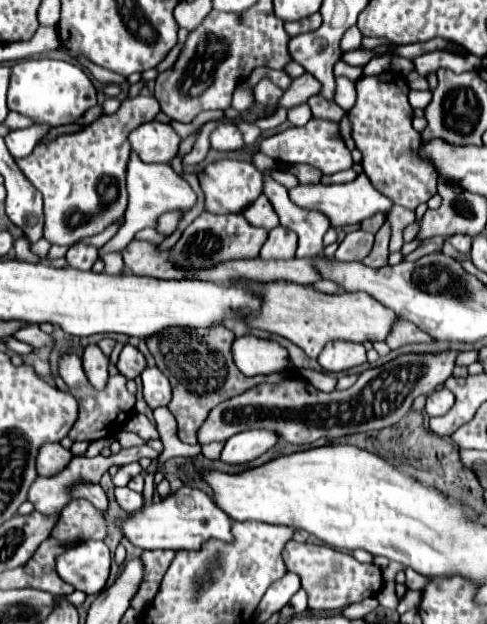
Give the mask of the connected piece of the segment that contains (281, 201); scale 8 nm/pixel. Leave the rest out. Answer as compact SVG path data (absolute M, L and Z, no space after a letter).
M263 175L263 193L273 205L279 223L297 233L297 257L319 255L323 251L323 235L331 227L329 219L323 213L307 211L293 205L293 201L287 195L287 189L269 175Z

